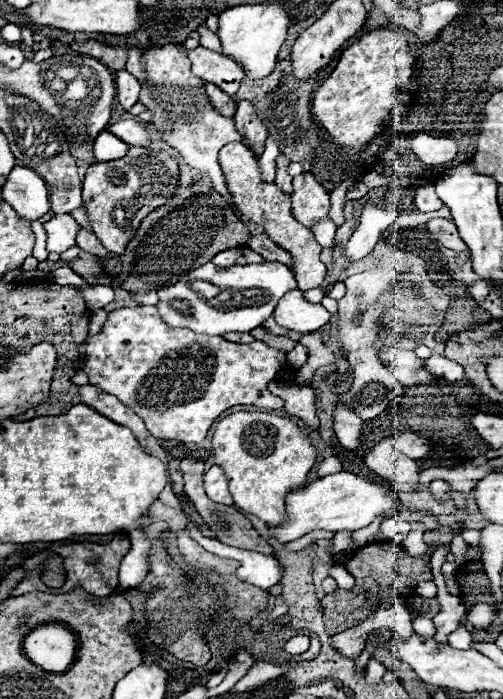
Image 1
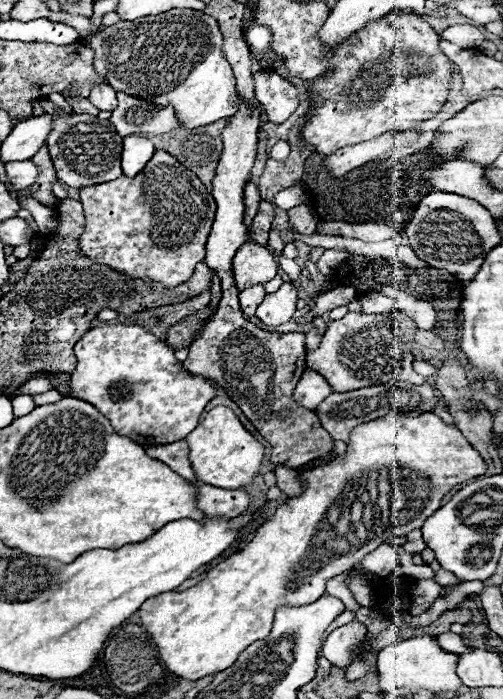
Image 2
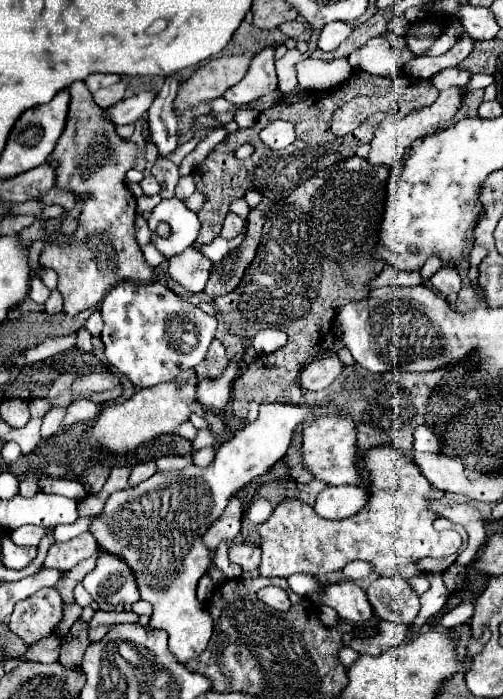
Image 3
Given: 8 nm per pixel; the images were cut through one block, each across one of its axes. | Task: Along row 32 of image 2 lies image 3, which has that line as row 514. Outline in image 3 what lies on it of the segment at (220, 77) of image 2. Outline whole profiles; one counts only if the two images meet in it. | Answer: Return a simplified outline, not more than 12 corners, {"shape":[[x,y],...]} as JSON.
{"shape":[[264,404],[206,468],[110,494],[88,530],[178,662],[204,652],[202,540],[310,406]]}

